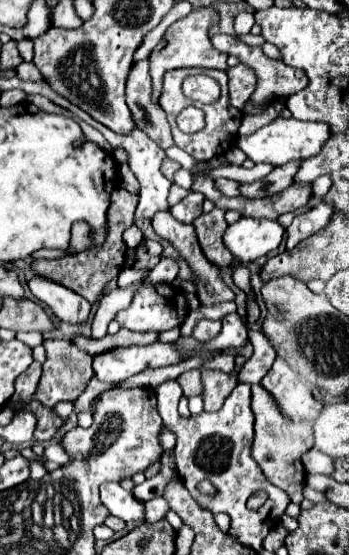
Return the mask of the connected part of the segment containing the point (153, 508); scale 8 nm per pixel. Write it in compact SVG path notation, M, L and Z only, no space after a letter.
M155 497L155 499L147 501L147 503L143 503L143 507L145 507L145 521L147 523L155 523L155 521L163 519L165 513L169 511L169 505L167 505L167 501L163 497Z

